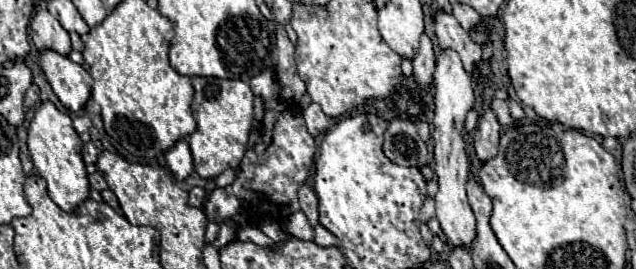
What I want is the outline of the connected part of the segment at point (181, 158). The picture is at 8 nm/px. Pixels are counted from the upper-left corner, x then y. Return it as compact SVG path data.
M186 139L176 141L168 151L166 151L166 161L168 167L174 175L176 181L184 181L192 173L192 155Z

